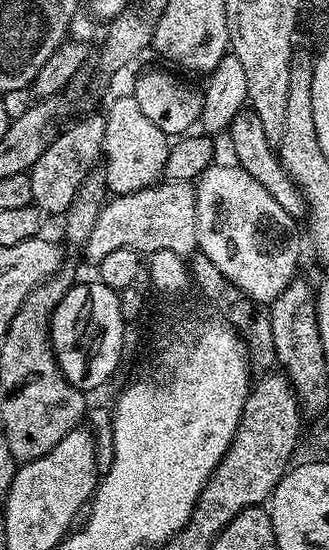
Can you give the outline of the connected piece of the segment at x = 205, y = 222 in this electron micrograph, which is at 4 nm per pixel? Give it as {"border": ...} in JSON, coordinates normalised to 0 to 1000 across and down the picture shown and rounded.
{"border":[[[717,296],[638,298],[608,316],[593,340],[605,458],[620,460],[626,471],[641,471],[663,493],[675,493],[675,500],[687,500],[687,507],[699,507],[699,515],[711,515],[711,522],[723,522],[763,547],[821,551],[845,544],[845,536],[857,536],[857,529],[869,529],[869,522],[906,504],[912,431],[900,425],[903,396],[872,389],[805,340]]]}

